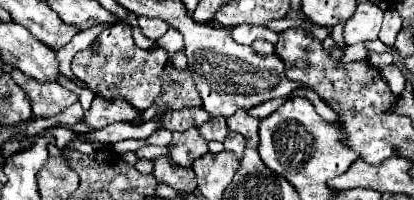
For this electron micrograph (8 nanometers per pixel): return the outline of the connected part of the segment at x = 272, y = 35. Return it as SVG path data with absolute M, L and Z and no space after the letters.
M249 24L233 28L231 36L239 44L253 44L259 38L271 42L274 46L278 42L278 33L269 30L269 28L263 28L263 26L249 26Z

